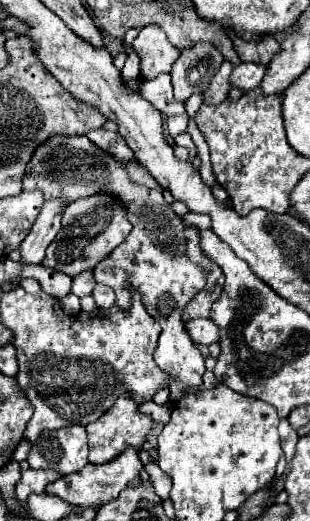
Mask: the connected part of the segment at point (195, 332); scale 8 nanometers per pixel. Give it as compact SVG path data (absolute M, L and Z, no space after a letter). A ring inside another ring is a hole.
M209 319L189 321L187 331L189 331L189 335L195 343L201 343L201 345L207 345L207 347L219 341L219 327Z

